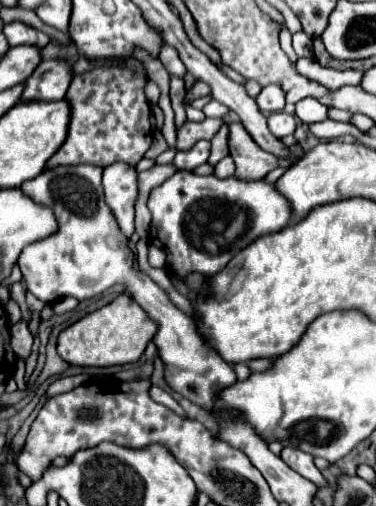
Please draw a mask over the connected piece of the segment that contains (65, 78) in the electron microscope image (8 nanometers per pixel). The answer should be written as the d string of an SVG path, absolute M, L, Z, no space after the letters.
M44 60L26 80L22 100L60 100L72 82L72 66L66 60Z

